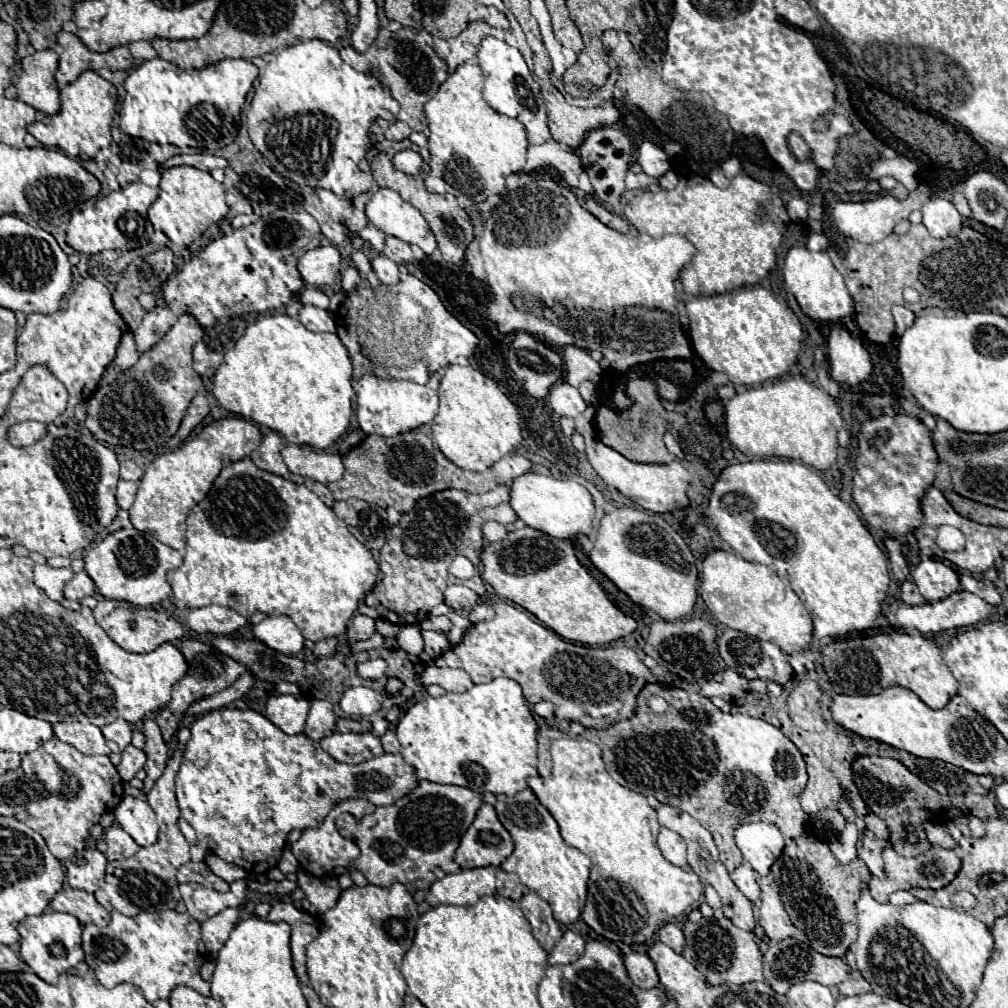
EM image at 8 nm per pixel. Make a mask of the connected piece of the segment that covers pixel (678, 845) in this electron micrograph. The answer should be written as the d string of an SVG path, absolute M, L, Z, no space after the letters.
M661 828L659 836L657 836L657 846L671 864L681 866L681 868L687 866L687 854L685 854L687 846L685 846L685 840L677 832L673 832L669 828Z

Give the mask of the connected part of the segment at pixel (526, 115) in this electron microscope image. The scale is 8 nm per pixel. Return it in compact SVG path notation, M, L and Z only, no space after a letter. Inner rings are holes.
M487 36L481 40L479 50L477 50L477 64L485 76L485 86L483 86L483 96L487 104L507 116L519 118L527 130L527 138L531 144L543 144L551 138L549 128L547 128L547 112L545 112L545 102L541 96L539 84L533 80L521 52L507 42Z

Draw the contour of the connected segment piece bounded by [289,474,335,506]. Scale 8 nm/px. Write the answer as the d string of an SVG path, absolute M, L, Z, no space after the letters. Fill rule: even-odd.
M289 474L289 480L297 482L297 484L305 484L305 486L307 486L309 490L313 490L327 506L333 506L333 504L335 504L335 498L333 498L331 490L329 490L325 484L315 482L315 480L311 480L311 478L303 478L303 476L299 476L299 474Z

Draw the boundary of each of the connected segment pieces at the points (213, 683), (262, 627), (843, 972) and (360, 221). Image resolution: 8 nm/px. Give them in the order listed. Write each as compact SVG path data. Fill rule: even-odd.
M185 640L183 646L181 646L181 652L183 652L187 664L189 664L189 672L187 672L187 676L181 682L177 682L173 686L173 698L171 698L169 706L165 706L157 714L157 724L159 724L161 732L163 732L165 742L169 742L173 738L173 734L177 732L177 726L179 726L179 722L183 718L183 712L187 710L187 706L191 702L199 700L199 698L205 698L205 696L211 696L215 692L223 692L225 688L229 688L247 670L241 662L229 658L227 654L223 654L223 652L215 650L213 646L203 644L199 640Z
M267 616L263 622L253 626L253 632L271 650L281 654L297 654L303 650L305 638L289 616Z
M785 938L781 942L769 944L767 952L763 954L763 974L767 978L767 984L779 992L779 994L787 994L787 990L803 980L815 980L821 982L825 986L837 986L845 980L851 978L851 968L843 962L843 958L831 958L831 956L823 956L817 950L813 950L811 946L807 946L805 942L799 942L795 938Z
M359 196L359 198L355 198L353 202L355 202L355 214L353 214L353 218L351 218L347 224L349 224L349 228L351 228L353 232L357 232L357 230L361 230L361 228L367 224L365 214L363 214L363 202L365 202L365 200Z

